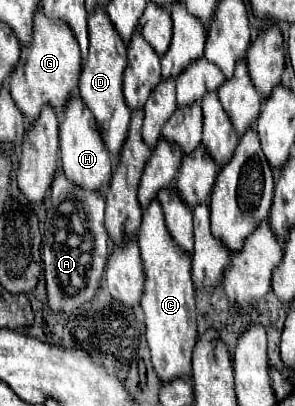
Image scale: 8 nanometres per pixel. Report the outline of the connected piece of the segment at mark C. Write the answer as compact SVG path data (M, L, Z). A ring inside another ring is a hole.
M152 200L152 204L142 210L142 224L136 234L136 242L146 272L140 308L144 312L146 340L152 350L152 364L162 382L176 376L188 376L192 370L192 350L198 338L190 254L184 252L176 240L172 240L158 200Z

